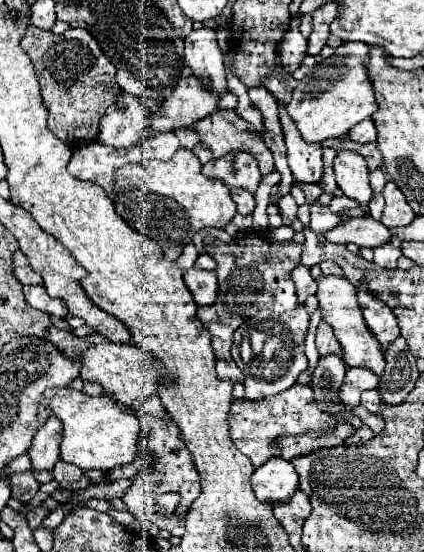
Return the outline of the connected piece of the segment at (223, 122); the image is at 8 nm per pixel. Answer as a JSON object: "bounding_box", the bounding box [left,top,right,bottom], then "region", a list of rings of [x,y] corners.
{"bounding_box":[192,110,274,176],"region":[[[216,110],[210,118],[202,118],[192,128],[198,130],[200,142],[210,146],[214,158],[246,150],[248,154],[254,154],[262,176],[274,170],[272,152],[266,148],[254,126],[242,120],[234,110]]]}

